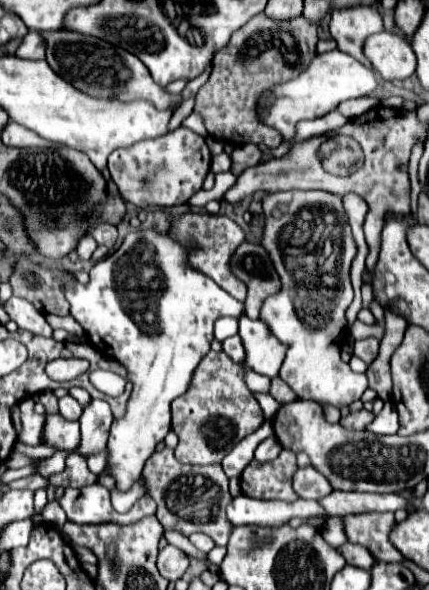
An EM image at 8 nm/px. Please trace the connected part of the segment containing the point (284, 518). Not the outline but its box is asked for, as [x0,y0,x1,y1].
[228,495,324,527]

